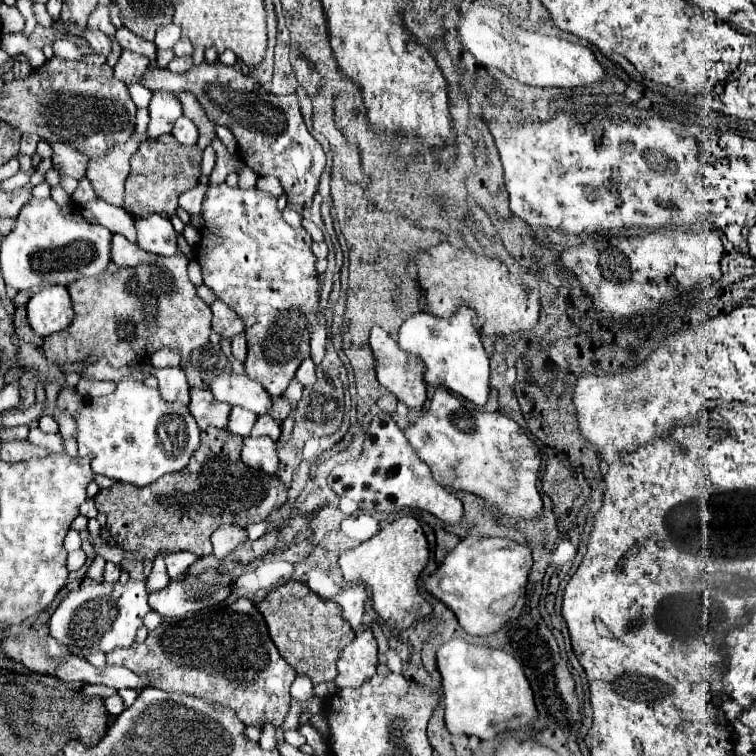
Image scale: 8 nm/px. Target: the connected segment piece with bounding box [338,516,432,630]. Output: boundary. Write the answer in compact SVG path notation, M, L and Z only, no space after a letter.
M402 516L378 530L370 540L344 550L338 558L348 582L364 582L372 590L372 608L394 630L408 628L416 618L428 616L432 606L420 596L416 580L428 562L428 542L422 526L412 516Z

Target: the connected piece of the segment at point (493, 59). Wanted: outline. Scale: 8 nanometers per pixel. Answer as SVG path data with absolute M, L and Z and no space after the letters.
M472 6L466 12L460 12L458 34L462 46L482 64L496 66L510 78L530 84L530 86L556 86L556 88L576 88L588 86L602 80L604 70L598 66L592 50L568 40L546 36L534 30L524 30L514 24L498 8Z

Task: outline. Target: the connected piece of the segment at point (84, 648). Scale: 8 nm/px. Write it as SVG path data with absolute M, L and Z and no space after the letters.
M128 580L126 584L114 582L90 582L70 592L52 614L48 626L50 636L60 644L70 646L80 658L90 652L110 652L114 648L132 646L136 630L142 626L142 616L150 610L148 590L142 580Z

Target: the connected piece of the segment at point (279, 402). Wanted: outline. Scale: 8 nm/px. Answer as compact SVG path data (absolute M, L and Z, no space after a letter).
M280 396L280 398L276 398L276 400L274 400L274 404L272 404L272 408L270 408L270 416L272 416L272 418L276 418L276 422L278 422L278 424L282 424L282 422L284 422L284 418L290 414L290 410L292 410L290 400L288 400L288 398L284 398L284 396Z

